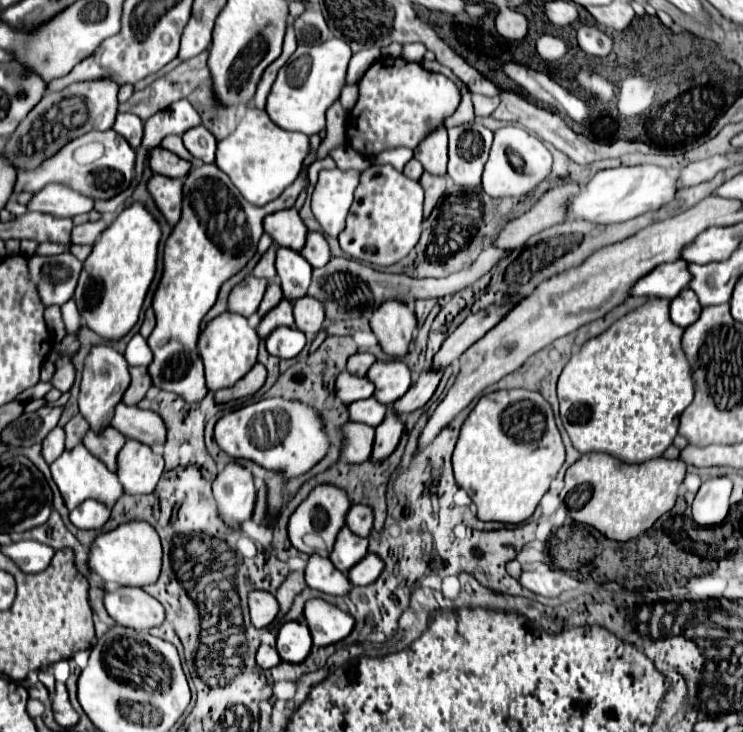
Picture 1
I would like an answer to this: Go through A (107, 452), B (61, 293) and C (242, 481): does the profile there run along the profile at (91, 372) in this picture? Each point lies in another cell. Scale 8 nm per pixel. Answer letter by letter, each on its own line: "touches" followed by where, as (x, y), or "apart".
A: touches (100, 432)
B: apart
C: apart

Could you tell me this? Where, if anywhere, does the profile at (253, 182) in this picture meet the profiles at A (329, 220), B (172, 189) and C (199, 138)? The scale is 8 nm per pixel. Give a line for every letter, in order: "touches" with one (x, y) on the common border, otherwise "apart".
A: apart
B: apart
C: touches (215, 150)

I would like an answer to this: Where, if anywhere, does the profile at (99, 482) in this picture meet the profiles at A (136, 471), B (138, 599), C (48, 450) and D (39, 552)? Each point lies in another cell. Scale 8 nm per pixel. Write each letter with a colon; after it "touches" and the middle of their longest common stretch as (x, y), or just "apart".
A: touches (120, 481)
B: apart
C: touches (57, 457)
D: apart

